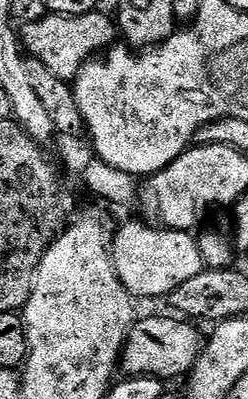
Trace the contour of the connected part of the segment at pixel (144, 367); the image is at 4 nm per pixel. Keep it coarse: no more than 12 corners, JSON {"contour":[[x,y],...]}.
{"contour":[[134,320],[119,362],[130,377],[184,378],[201,353],[198,326]]}

